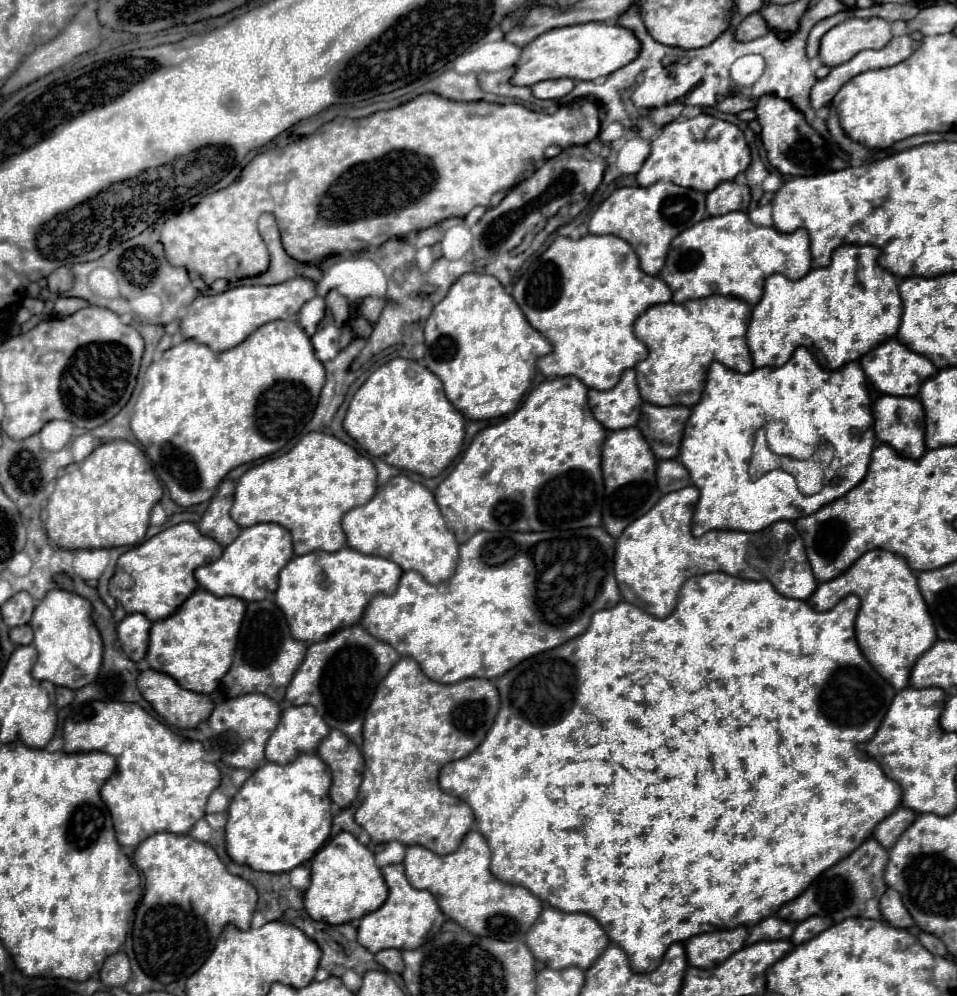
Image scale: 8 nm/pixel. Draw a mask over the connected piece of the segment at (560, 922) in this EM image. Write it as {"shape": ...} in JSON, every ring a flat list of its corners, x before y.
{"shape":[[546,907,538,921,530,927,526,933,526,945,534,953,534,957,542,963,546,963,552,969,564,969,564,967,580,967,588,969,594,965,594,961,604,953,604,949,610,945,610,939,606,937,604,929,594,921,594,917,586,913,564,913,554,907]]}

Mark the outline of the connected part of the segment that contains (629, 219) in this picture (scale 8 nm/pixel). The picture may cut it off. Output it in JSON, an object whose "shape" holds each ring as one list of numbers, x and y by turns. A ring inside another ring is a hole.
{"shape":[[658,181,650,187,622,187,622,189,616,189,596,209,588,229,592,235,622,237,638,253,642,271,650,275,658,275,658,271,666,261,670,241,678,233,682,233,682,229,688,229,690,225,696,225,698,221,702,221,702,217,706,217,704,199,706,199,706,193,686,189,670,181]]}

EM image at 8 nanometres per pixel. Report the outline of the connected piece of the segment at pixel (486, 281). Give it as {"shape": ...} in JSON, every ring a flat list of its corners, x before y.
{"shape":[[464,273,448,291,448,295,434,307,432,315,428,317,426,321,426,327,424,327,424,337,426,337,426,355,422,359,422,365,426,365,434,375,440,377,442,385,444,385,444,391,446,391,446,397,448,401,466,417,466,419,496,419,496,417,502,417,502,415,508,415,512,411,516,411,516,407,520,405,524,393,530,389,532,385,532,379,536,375,536,361,538,357,542,355,548,355,552,351,552,345,546,341,546,337,542,337,524,317,522,309,518,307,518,303,512,299,510,293,506,293,506,289,500,285,500,281,492,275,484,275,484,273]]}

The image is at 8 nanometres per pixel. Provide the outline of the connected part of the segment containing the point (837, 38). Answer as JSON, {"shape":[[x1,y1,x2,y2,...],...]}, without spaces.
{"shape":[[848,17,820,39,818,59,828,67,836,67,864,49,882,49,892,39,890,27,884,19]]}

